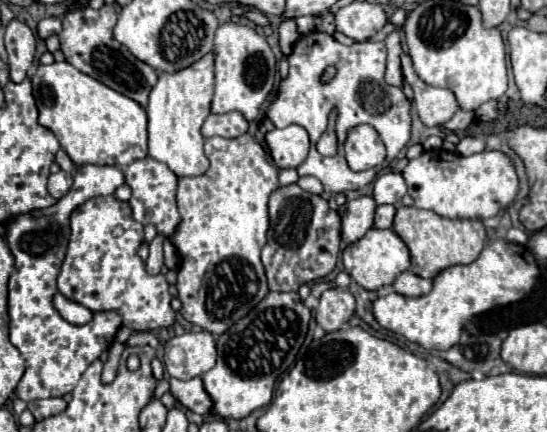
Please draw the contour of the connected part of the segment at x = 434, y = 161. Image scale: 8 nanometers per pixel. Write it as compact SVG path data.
M442 148L428 150L410 160L402 176L416 208L432 210L450 220L492 218L510 206L520 190L514 162L500 150L484 150L472 156L460 156Z

